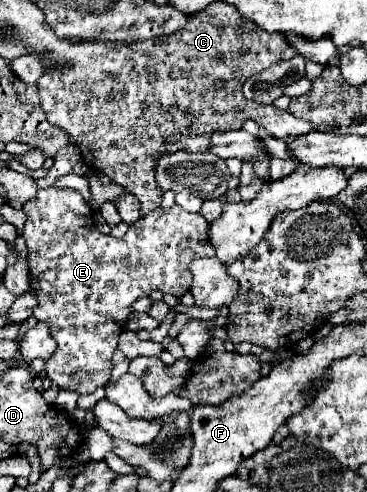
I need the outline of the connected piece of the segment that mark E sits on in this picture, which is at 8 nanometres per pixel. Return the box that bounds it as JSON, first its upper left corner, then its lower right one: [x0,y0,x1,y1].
[22,188,214,394]

